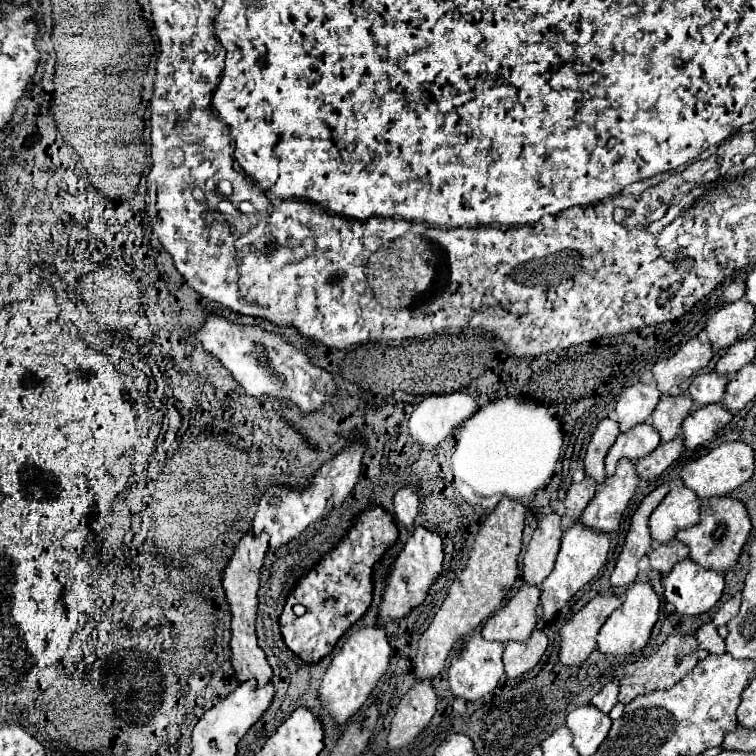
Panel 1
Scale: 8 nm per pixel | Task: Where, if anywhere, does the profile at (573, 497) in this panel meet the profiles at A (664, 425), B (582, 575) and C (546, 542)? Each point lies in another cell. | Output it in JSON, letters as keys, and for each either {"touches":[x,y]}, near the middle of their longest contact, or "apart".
{"A":"apart","B":{"touches":[571,526]},"C":{"touches":[560,523]}}

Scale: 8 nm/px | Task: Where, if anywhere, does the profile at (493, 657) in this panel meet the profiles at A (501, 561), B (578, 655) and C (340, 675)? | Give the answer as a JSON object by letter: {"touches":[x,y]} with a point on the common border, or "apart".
{"A":{"touches":[473,632]},"B":"apart","C":"apart"}

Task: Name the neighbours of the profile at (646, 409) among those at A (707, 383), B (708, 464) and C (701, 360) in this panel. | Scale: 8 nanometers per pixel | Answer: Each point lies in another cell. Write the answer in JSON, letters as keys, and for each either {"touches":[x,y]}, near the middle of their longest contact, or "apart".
{"A":"apart","B":"apart","C":{"touches":[657,388]}}

